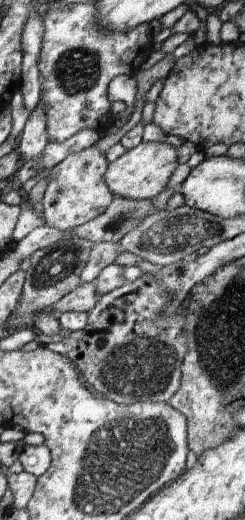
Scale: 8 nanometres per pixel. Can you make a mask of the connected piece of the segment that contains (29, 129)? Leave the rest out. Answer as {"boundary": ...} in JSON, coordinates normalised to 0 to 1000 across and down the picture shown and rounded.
{"boundary":[[[176,167],[163,192],[118,219],[114,231],[69,267],[65,287],[86,298],[94,312],[151,306],[184,279],[204,273],[196,262],[196,237],[188,231],[188,210],[180,208]]]}

